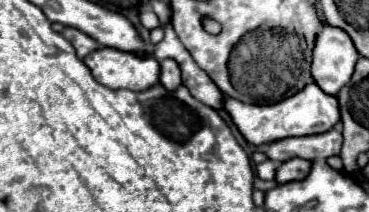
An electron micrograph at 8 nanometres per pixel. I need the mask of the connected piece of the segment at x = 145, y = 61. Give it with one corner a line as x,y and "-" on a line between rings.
103,46
89,54
85,64
91,68
97,82
113,90
147,90
149,86
157,84
161,76
161,64
151,52
139,56
135,52

